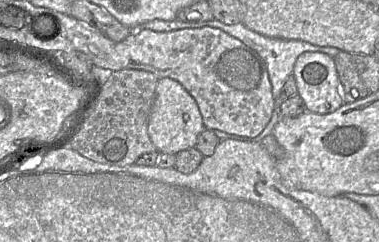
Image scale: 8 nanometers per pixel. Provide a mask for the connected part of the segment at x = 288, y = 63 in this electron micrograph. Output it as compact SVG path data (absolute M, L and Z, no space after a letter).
M153 20L153 21L150 21L141 25L140 28L145 29L145 30L152 30L155 32L171 32L171 31L182 30L182 29L198 29L198 28L204 28L204 27L210 27L210 28L222 30L223 32L240 40L242 43L244 43L245 45L253 49L263 59L263 61L266 64L269 79L270 79L271 86L272 86L272 96L275 100L275 108L274 108L272 117L269 123L267 124L267 126L265 127L265 129L261 132L261 134L259 134L256 137L244 137L240 135L228 134L220 130L213 130L213 132L216 134L216 136L220 140L237 140L241 142L261 143L264 137L272 134L276 124L282 118L281 112L280 112L280 105L283 101L280 100L279 95L288 77L293 75L293 70L294 70L294 66L295 66L297 58L304 52L321 52L334 58L341 51L335 47L320 47L320 46L312 45L308 42L304 42L300 40L288 40L288 39L266 37L264 35L261 35L259 33L256 33L248 29L243 23L226 25L218 20L198 21L198 22L182 22L182 21L176 21L176 20L173 20L173 21Z

